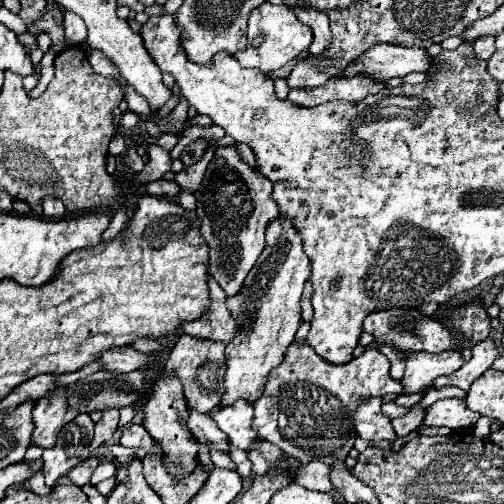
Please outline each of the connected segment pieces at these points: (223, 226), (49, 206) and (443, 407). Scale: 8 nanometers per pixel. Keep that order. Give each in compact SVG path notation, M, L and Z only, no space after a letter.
M219 147L215 159L209 163L201 189L195 191L197 215L201 217L201 233L209 243L209 273L227 293L237 295L251 267L257 263L265 247L265 229L279 217L279 209L271 199L273 185L259 175L257 169L241 161L235 147Z
M47 197L47 199L43 199L43 215L45 217L49 217L49 219L59 219L59 217L63 217L63 213L65 213L65 207L63 207L63 203L59 201L59 199L55 199L55 197Z
M443 399L433 403L427 409L425 425L427 427L449 427L449 429L463 429L475 423L475 413L465 407L465 399Z

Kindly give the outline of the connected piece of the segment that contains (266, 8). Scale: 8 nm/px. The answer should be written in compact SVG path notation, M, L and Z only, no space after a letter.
M261 3L255 7L249 15L249 29L247 29L247 47L243 51L235 53L235 59L241 63L241 67L257 67L263 73L281 69L287 61L297 57L299 53L309 49L309 43L313 41L313 33L307 25L299 23L293 9L287 5L273 5L273 3Z

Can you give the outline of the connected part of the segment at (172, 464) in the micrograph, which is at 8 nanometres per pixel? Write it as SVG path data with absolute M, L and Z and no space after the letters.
M167 375L167 377L159 377L155 381L153 393L149 395L149 399L145 401L145 429L149 431L149 435L159 441L163 445L163 465L167 467L167 471L171 471L171 475L175 475L175 479L183 479L183 475L191 475L191 471L195 471L195 467L199 467L199 445L195 441L195 437L191 435L191 431L187 431L187 415L189 415L189 407L183 399L183 387L179 383L177 377Z

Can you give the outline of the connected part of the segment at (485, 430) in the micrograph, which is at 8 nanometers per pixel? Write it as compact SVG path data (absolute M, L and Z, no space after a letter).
M482 416L479 421L476 423L476 425L473 427L472 432L476 437L479 438L488 438L491 429L491 423L493 422L493 419L489 417Z

